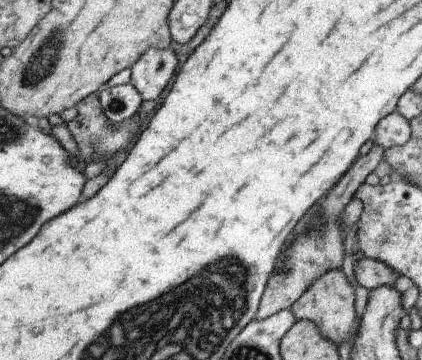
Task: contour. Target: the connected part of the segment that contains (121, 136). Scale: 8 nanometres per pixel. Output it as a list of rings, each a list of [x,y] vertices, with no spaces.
[[[96,93],[88,94],[85,98],[82,98],[76,104],[76,110],[76,116],[65,124],[67,125],[73,140],[76,142],[80,157],[83,158],[85,164],[87,161],[98,159],[99,157],[103,157],[106,160],[113,154],[113,152],[115,154],[117,151],[121,150],[121,148],[130,141],[137,130],[137,126],[142,121],[134,120],[133,116],[126,121],[116,123],[116,126],[113,123],[109,126],[109,124],[107,124],[109,121],[101,111]]]

